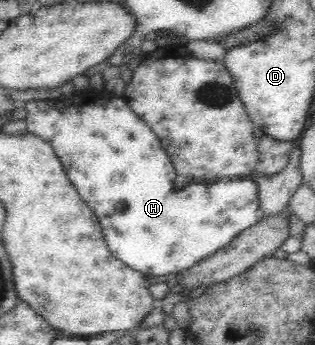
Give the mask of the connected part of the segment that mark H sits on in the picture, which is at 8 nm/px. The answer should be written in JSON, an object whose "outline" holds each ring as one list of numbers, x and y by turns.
{"outline":[[94,91,94,103,92,105,90,101,91,93,81,93,78,95,78,105,74,105,74,101,62,101,62,99,53,98,47,100,32,100,27,101,25,109,28,115,25,119,27,122,27,132,37,135,42,138,46,143,52,146,52,149,58,155,58,159,62,162,62,167,68,176,68,179,72,182,72,185,76,188,80,199,84,200,84,203,88,204,88,207,92,207,92,212,96,211,94,215,100,219,100,225,102,225,102,231,104,231,104,237,108,239,108,247,112,247,112,255,116,255,116,259,126,259,124,263,128,263,128,267,136,267,136,271,143,273,144,276,168,276,169,274,176,274,183,270,188,270,190,267,196,265,200,261,207,259,210,255,216,253,220,249,226,248,228,243,232,242,236,236,240,235,242,231,246,231,252,224,258,223,261,220,259,211,259,199,258,188,256,188,256,182,251,177,244,177,240,179,234,178,220,178,210,183,206,182,192,182,186,184,182,189,178,189,175,184,176,172,174,171,174,165,172,165,170,157,168,157,167,151,164,151,160,140,157,135,152,132,152,129,148,127,148,124,144,122,139,115,136,115,135,111,128,106,128,102,121,96,108,96,104,91,102,93,96,93]]}

